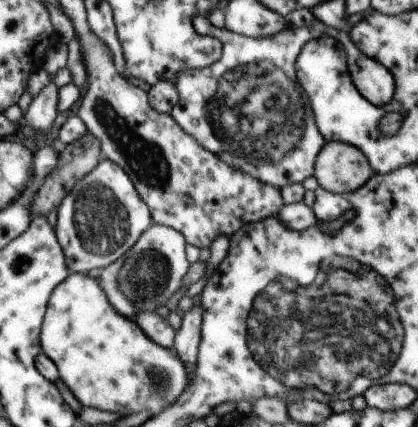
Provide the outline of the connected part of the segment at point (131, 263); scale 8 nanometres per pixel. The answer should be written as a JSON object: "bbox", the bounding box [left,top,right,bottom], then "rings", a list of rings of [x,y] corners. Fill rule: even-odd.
{"bbox":[99,224,189,322],"rings":[[[154,224],[139,239],[128,258],[120,258],[100,272],[99,286],[106,292],[111,306],[120,315],[136,322],[135,318],[139,313],[156,313],[160,306],[166,305],[182,287],[182,280],[189,273],[186,242],[185,236],[179,231]]]}

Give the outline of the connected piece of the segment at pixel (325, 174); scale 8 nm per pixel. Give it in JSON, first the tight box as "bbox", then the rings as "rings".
{"bbox":[313,141,373,194],"rings":[[[331,141],[320,150],[313,176],[324,191],[343,194],[359,190],[373,175],[368,160],[358,148]]]}

